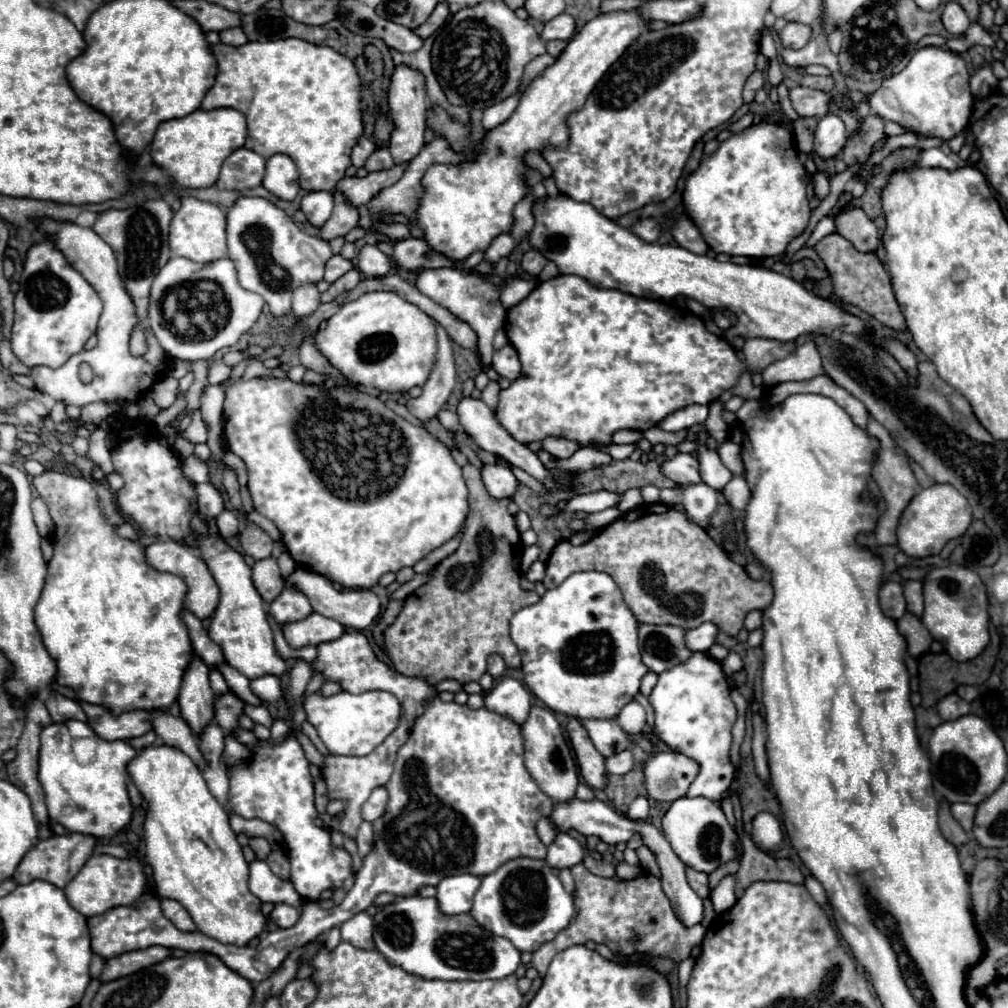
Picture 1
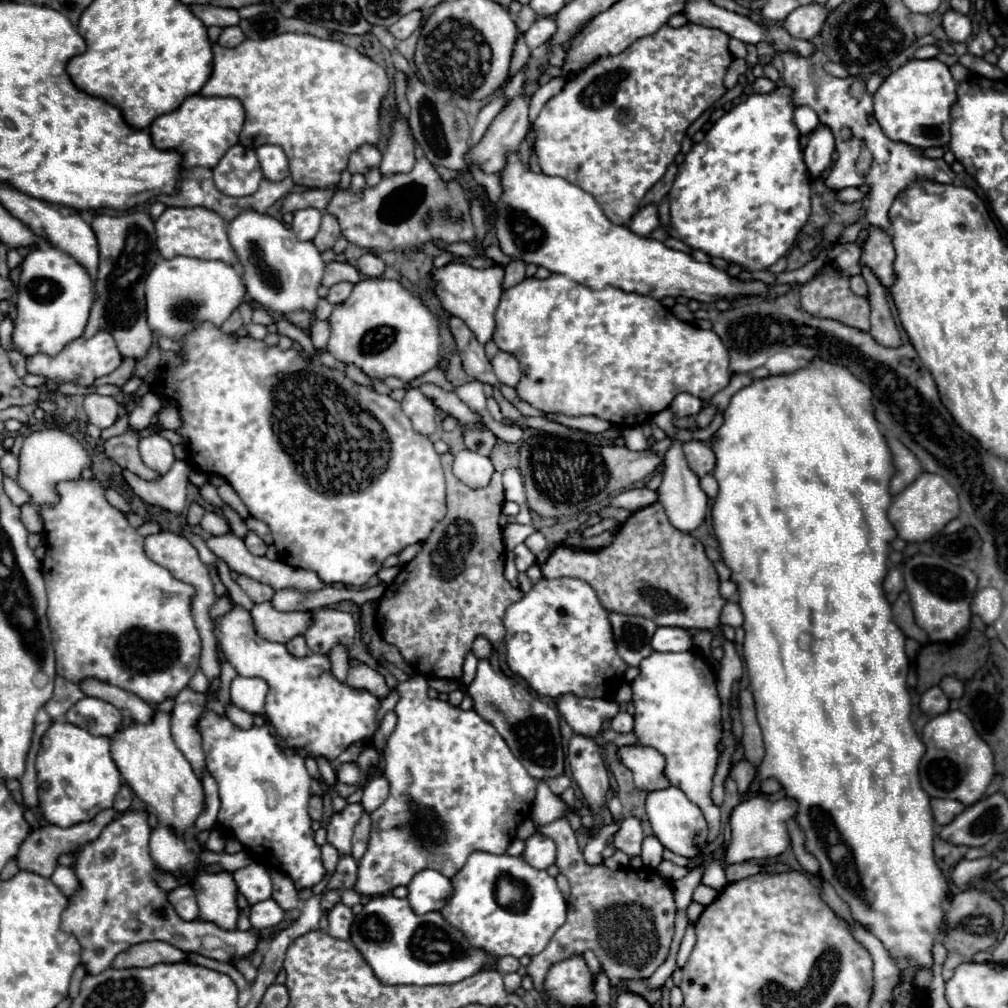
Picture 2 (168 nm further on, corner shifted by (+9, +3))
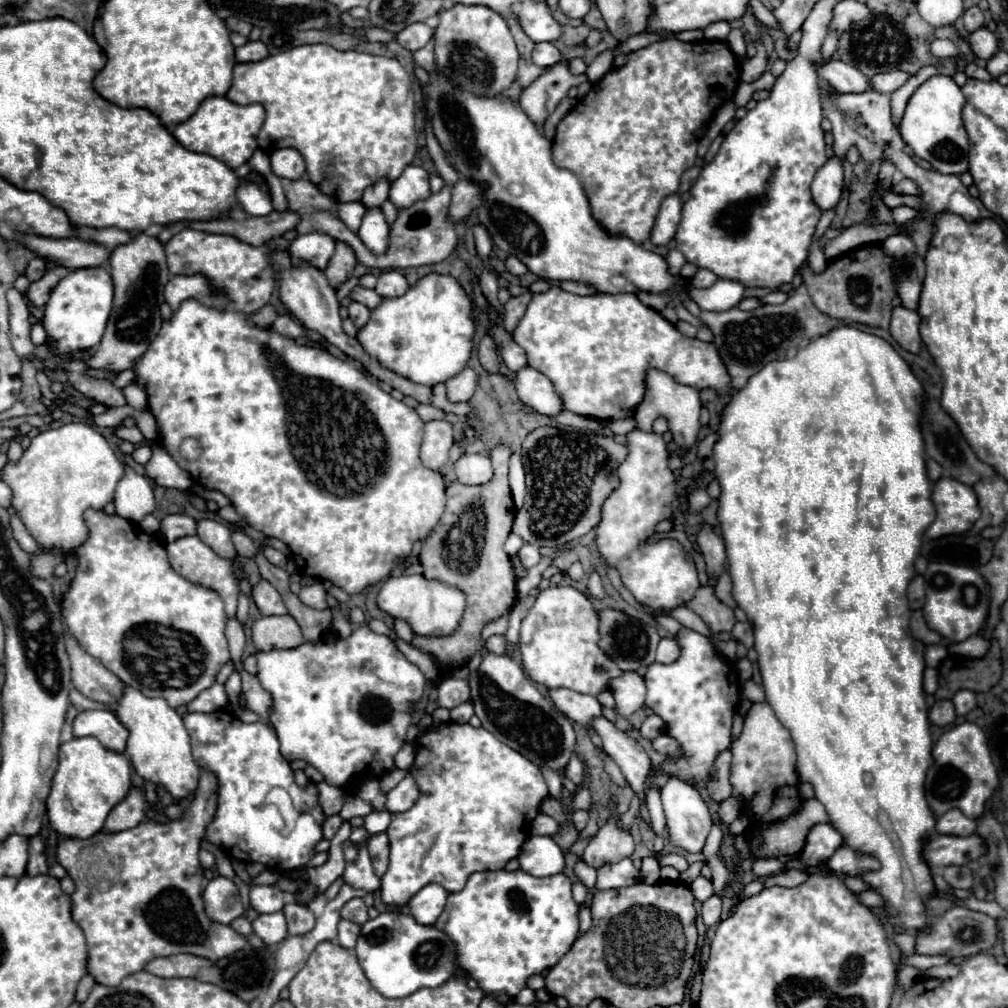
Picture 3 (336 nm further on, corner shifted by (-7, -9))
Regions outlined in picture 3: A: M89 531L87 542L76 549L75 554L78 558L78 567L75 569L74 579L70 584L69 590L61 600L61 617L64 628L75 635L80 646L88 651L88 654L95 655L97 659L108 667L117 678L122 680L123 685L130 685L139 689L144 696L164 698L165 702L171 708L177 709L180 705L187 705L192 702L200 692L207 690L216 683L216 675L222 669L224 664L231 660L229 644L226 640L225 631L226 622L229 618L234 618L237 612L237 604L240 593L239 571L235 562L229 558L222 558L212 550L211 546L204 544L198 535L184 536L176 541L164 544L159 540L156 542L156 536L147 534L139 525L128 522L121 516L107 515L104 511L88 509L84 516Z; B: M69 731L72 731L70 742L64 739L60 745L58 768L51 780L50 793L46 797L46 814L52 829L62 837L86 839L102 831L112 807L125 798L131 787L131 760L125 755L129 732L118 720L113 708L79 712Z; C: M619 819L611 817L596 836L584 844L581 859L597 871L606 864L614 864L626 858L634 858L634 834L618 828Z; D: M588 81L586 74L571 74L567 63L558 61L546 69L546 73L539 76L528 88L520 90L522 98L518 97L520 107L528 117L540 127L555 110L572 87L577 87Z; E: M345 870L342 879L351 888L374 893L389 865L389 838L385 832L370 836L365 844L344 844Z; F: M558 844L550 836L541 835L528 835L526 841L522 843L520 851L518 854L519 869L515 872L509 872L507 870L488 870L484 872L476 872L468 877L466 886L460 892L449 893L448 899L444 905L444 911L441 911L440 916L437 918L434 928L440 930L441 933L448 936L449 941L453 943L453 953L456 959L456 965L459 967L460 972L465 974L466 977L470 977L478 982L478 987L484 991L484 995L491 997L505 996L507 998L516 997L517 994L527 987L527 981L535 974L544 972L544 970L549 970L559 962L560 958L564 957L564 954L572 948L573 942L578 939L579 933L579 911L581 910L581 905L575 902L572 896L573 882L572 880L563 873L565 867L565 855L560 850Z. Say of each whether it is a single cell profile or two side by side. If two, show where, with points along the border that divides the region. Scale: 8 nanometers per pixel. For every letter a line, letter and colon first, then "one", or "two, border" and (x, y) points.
A: two, border (165, 544), (169, 564), (183, 577), (211, 587), (223, 601), (225, 613), (229, 617)
B: two, border (71, 736), (83, 737), (85, 735), (92, 735), (107, 749), (124, 753)
C: one
D: one
E: two, border (365, 844), (372, 869), (380, 877)
F: two, border (518, 869), (539, 877), (562, 872)

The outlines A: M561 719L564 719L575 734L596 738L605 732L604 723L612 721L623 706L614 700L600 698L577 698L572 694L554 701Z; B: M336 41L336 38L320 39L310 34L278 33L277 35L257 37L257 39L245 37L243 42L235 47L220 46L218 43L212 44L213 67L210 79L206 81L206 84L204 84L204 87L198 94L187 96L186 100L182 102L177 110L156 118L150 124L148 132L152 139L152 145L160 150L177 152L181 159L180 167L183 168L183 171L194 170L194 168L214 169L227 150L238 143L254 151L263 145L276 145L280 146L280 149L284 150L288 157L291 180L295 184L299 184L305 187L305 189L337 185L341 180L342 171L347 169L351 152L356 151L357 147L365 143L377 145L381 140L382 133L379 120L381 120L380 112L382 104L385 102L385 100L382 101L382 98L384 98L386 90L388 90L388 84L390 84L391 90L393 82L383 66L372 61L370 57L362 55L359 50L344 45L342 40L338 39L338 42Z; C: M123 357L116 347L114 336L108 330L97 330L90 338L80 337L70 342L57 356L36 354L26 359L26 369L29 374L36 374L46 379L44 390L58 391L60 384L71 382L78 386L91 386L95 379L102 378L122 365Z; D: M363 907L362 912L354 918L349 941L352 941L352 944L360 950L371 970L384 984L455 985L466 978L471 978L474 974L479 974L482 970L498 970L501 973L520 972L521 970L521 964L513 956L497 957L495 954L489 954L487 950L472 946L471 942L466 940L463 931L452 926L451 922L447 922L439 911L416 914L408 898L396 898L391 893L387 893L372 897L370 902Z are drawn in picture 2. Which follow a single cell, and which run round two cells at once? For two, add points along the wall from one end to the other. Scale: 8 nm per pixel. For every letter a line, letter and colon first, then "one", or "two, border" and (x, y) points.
A: one
B: two, border (199, 93), (235, 97), (240, 102), (244, 122), (237, 137), (239, 142)
C: one
D: one

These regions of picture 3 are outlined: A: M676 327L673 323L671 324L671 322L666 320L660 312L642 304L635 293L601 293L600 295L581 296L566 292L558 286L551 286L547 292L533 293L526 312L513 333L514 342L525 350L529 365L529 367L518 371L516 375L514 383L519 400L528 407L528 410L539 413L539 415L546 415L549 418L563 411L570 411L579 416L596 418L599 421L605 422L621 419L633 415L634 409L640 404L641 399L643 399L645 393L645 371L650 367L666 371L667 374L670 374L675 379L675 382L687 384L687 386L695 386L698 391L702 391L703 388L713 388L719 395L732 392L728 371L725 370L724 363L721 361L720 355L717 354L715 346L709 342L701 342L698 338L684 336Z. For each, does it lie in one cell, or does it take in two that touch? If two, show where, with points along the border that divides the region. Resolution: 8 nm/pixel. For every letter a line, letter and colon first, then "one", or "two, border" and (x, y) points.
A: two, border (529, 367), (531, 366), (541, 371), (548, 378), (561, 397), (565, 410)

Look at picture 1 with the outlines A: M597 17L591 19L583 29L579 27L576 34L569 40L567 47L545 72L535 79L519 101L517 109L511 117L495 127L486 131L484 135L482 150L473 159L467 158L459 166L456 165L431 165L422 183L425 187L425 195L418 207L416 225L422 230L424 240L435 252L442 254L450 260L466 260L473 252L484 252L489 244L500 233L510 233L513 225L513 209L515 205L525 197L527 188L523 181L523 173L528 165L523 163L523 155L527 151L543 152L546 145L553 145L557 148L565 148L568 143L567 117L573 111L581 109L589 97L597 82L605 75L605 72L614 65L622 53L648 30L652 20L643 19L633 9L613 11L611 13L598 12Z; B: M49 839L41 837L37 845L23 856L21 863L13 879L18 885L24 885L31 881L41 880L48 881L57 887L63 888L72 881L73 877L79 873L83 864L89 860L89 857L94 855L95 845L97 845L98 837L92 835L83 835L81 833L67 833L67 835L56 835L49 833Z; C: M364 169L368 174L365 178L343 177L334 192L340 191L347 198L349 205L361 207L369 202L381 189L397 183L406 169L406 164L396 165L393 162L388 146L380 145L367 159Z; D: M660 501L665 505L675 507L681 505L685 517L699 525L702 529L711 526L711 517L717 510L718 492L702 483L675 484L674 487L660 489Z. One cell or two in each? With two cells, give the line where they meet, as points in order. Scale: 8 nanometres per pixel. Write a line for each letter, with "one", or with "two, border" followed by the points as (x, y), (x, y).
A: one
B: one
C: two, border (395, 165), (388, 169), (368, 173)
D: one

